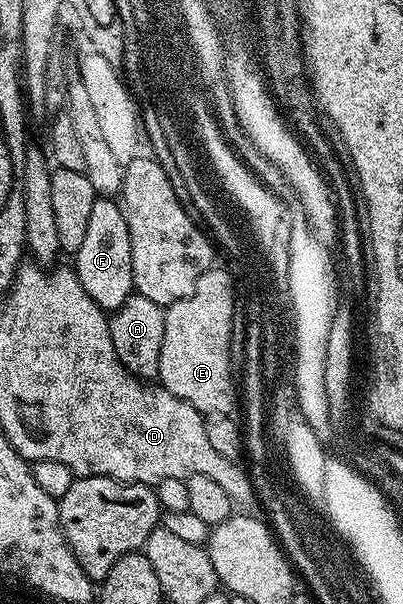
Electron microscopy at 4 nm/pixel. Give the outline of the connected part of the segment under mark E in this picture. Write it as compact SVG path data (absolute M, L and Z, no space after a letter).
M212 265L197 281L197 289L164 310L165 337L161 345L158 382L175 397L181 397L203 416L232 414L236 380L231 380L233 361L231 326L235 323L235 286L237 280L220 265Z

